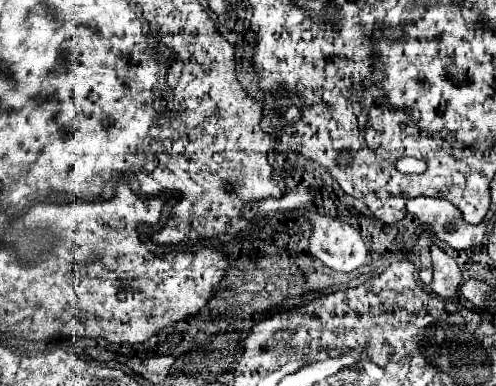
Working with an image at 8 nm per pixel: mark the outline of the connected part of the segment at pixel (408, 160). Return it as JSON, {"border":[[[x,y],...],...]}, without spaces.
{"border":[[[402,157],[402,159],[396,161],[396,167],[402,169],[402,173],[422,173],[424,161],[418,161],[414,157]]]}

